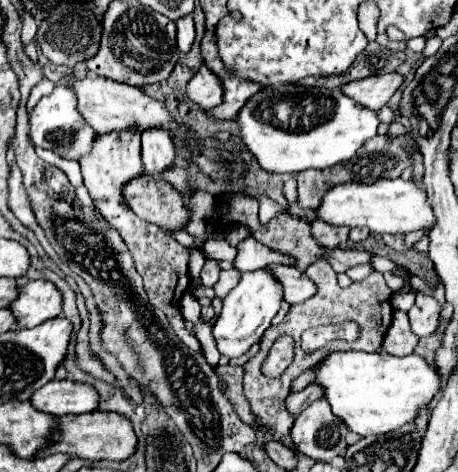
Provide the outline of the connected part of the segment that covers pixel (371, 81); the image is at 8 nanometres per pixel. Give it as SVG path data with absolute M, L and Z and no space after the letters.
M382 74L382 76L368 76L364 80L348 82L340 90L370 110L380 110L392 98L392 94L400 88L402 76L396 74Z

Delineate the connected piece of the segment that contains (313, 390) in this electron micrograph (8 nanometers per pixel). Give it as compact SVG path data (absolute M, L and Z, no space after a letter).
M310 384L306 390L288 396L288 398L286 398L286 408L288 408L288 412L290 412L292 416L298 416L304 408L308 408L314 400L318 400L320 394L322 394L320 388L314 386L314 384Z

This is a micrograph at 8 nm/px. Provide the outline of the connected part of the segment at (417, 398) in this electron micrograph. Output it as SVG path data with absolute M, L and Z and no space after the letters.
M332 352L316 366L314 384L324 388L332 414L358 436L383 435L414 420L420 408L426 408L440 392L442 380L424 358L410 354L404 358L386 352Z

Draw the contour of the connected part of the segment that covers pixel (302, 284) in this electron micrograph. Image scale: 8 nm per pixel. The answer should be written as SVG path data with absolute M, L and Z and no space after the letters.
M268 264L266 270L282 284L284 300L288 304L308 300L312 296L312 292L316 292L316 284L312 284L312 280L308 280L308 276L304 276L304 272L292 268L292 266Z

